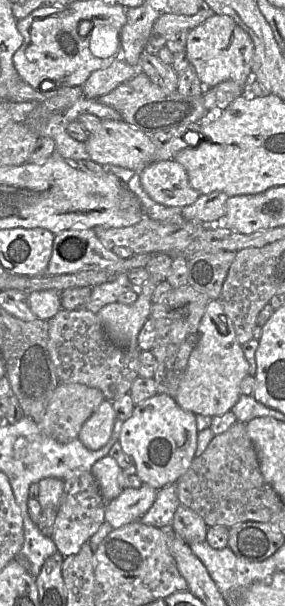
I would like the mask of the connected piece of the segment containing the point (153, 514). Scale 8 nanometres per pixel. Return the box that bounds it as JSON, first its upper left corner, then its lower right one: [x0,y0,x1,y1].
[138,484,180,528]

